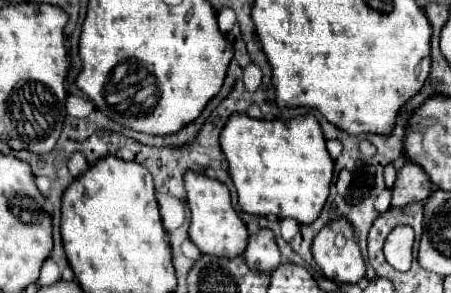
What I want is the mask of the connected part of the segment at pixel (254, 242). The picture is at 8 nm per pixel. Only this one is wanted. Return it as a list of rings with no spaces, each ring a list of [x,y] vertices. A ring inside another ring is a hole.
[[[261,228],[257,234],[251,234],[243,258],[249,264],[249,268],[257,272],[271,272],[281,262],[281,254],[277,250],[273,232],[269,228]]]

